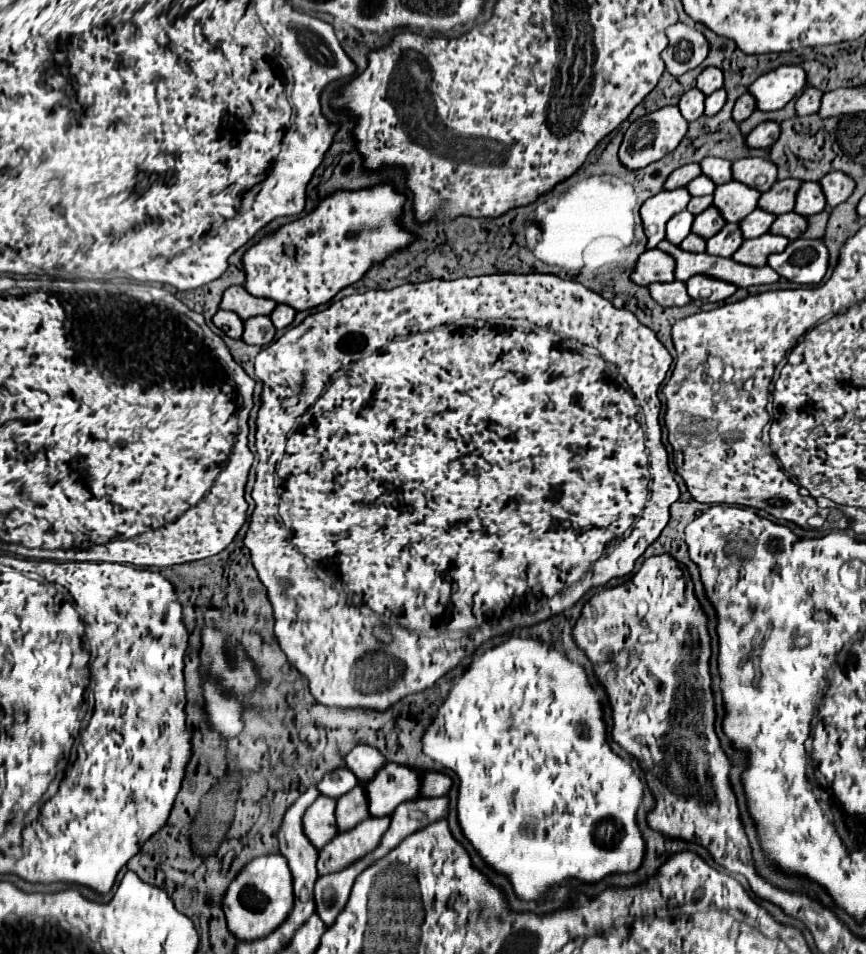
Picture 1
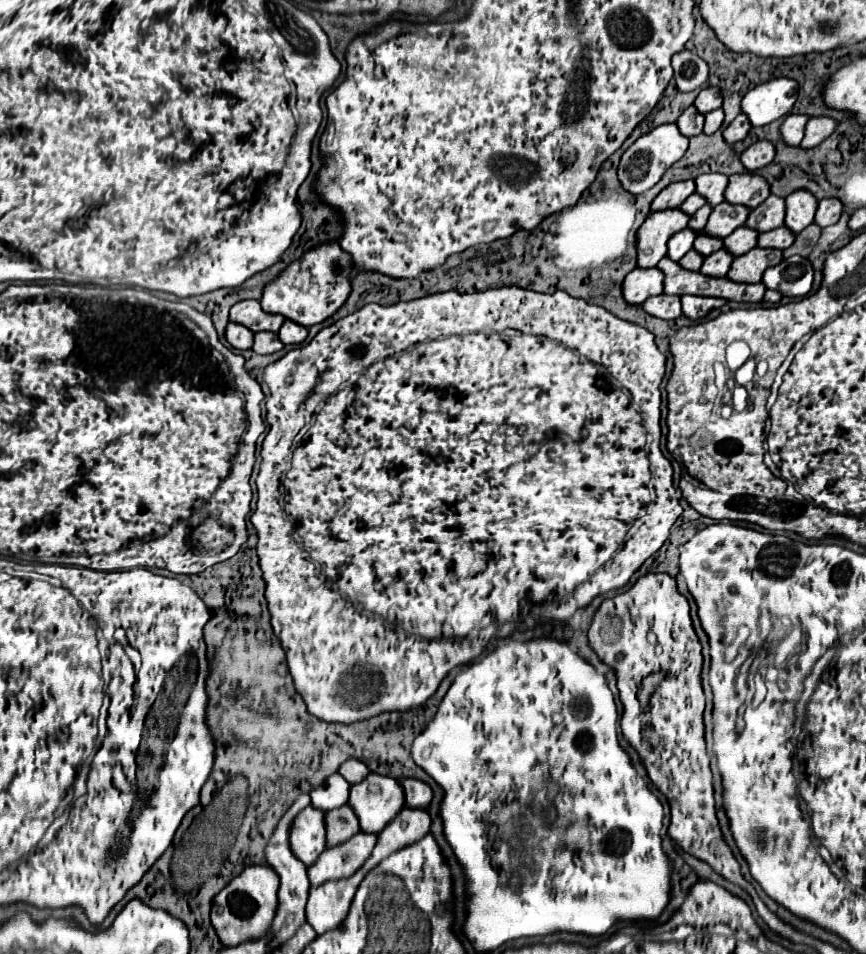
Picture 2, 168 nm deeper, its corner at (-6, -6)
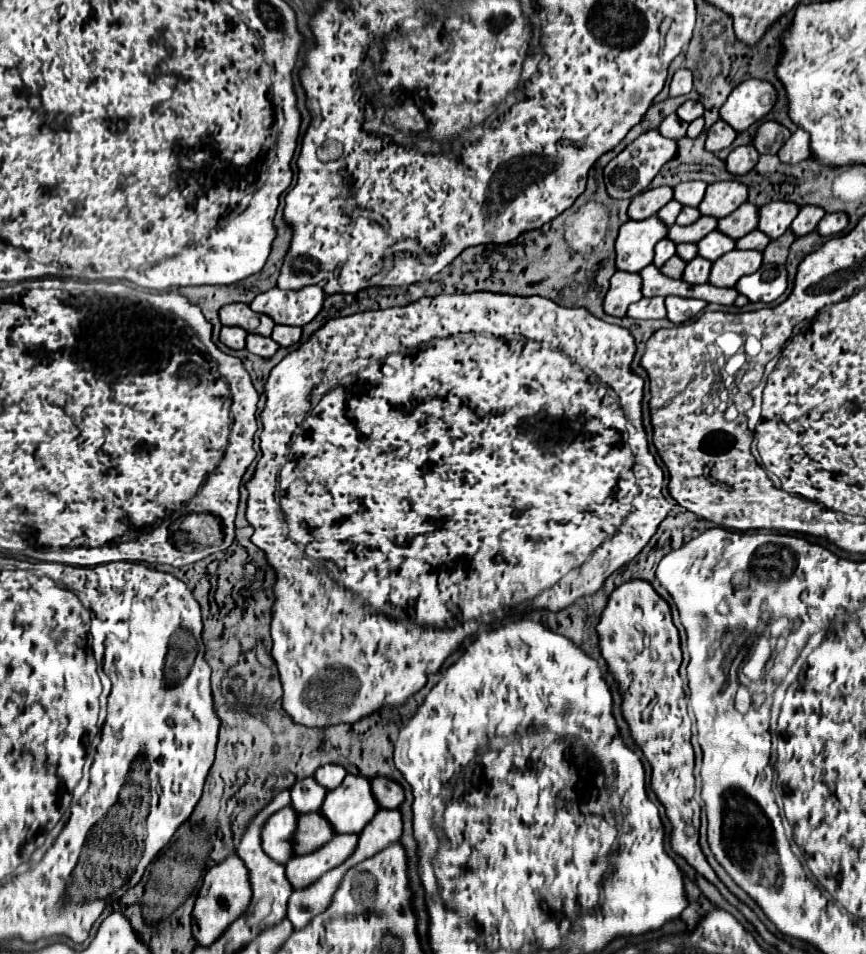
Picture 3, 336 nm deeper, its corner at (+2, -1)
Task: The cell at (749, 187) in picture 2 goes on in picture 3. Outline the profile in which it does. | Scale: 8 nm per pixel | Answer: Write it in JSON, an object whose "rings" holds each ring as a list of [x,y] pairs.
{"rings":[[[719,181],[707,187],[703,201],[699,203],[701,215],[711,215],[715,219],[731,215],[741,203],[747,201],[747,187],[737,181]]]}

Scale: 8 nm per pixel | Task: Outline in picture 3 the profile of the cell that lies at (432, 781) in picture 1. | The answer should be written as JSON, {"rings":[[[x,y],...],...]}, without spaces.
{"rings":[[[373,777],[371,779],[371,793],[379,807],[399,807],[403,803],[403,787],[387,777]]]}

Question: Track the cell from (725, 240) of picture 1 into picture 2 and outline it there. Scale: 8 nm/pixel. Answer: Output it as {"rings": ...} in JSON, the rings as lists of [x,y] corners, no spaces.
{"rings":[[[721,248],[719,252],[713,252],[711,256],[705,258],[701,272],[707,276],[725,276],[731,268],[731,262],[733,262],[733,256],[725,248]]]}

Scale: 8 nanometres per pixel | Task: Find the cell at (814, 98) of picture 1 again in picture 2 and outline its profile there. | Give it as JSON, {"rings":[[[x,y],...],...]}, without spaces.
{"rings":[[[799,114],[787,116],[787,120],[781,126],[781,138],[785,140],[785,144],[797,146],[803,140],[803,128],[807,126],[807,120],[809,116],[799,116]]]}

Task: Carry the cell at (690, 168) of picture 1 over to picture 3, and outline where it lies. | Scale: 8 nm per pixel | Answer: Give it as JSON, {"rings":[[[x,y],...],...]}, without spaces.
{"rings":[[[671,187],[647,189],[647,191],[639,193],[635,199],[631,199],[627,215],[629,215],[629,219],[635,219],[635,221],[649,219],[649,217],[657,215],[657,211],[661,207],[665,207],[671,199],[673,199],[673,189]]]}

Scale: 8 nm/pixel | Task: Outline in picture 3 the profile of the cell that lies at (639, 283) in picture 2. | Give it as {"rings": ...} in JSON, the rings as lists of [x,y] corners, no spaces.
{"rings":[[[617,271],[611,277],[611,287],[603,299],[603,309],[607,315],[625,317],[631,303],[641,299],[641,277],[637,273]]]}

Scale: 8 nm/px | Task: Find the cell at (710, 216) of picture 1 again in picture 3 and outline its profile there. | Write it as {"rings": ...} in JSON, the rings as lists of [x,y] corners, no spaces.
{"rings":[[[693,243],[677,245],[677,255],[679,255],[685,263],[689,263],[691,259],[695,259],[695,257],[697,257],[697,245],[693,245]]]}

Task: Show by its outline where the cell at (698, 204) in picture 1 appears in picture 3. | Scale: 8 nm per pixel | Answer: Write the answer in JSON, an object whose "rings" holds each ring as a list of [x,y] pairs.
{"rings":[[[683,207],[679,217],[677,217],[677,225],[691,225],[701,217],[701,213],[695,207]]]}

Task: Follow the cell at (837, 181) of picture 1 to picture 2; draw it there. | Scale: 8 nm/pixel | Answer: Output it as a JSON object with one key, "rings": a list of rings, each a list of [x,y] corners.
{"rings":[[[823,198],[823,200],[819,200],[815,224],[819,224],[821,228],[827,228],[839,220],[841,212],[843,212],[843,204],[839,198]]]}

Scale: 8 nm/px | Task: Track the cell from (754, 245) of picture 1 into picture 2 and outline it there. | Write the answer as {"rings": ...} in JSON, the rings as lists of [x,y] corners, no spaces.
{"rings":[[[753,248],[751,252],[737,256],[731,264],[729,278],[735,282],[761,282],[765,268],[775,266],[783,260],[783,252],[775,248]]]}

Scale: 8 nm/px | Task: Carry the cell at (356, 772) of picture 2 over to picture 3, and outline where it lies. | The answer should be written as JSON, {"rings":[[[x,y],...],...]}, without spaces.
{"rings":[[[323,765],[321,769],[317,769],[317,771],[313,773],[313,777],[315,777],[315,781],[317,781],[321,787],[325,787],[325,789],[335,789],[335,787],[339,787],[339,783],[341,783],[343,777],[345,777],[345,769],[339,767],[339,765]]]}

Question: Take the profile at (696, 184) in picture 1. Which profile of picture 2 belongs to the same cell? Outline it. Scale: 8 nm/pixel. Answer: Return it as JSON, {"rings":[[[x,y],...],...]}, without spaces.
{"rings":[[[693,192],[693,194],[681,204],[681,210],[687,212],[687,214],[693,214],[693,212],[697,212],[705,202],[707,202],[707,200],[703,200],[703,196],[697,196],[697,192]]]}

